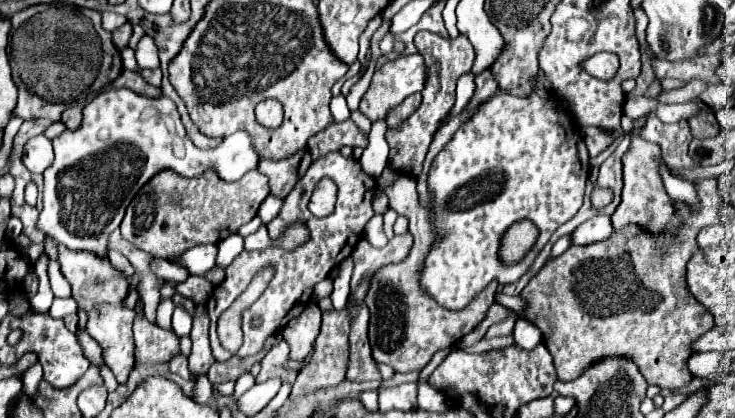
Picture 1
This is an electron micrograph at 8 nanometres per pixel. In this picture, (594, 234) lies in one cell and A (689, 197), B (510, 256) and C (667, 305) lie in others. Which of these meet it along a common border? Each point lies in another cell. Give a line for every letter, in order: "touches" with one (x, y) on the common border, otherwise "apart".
A: apart
B: apart
C: touches (593, 242)

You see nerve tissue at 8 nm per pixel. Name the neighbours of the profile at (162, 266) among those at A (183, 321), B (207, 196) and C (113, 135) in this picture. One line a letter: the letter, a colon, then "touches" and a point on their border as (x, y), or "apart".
A: apart
B: touches (165, 259)
C: apart

